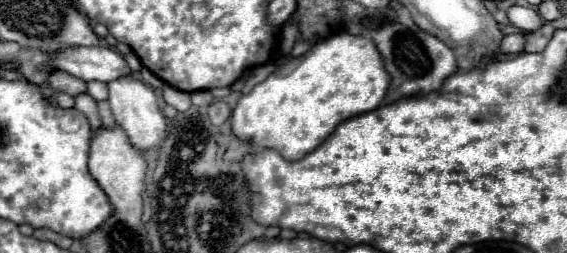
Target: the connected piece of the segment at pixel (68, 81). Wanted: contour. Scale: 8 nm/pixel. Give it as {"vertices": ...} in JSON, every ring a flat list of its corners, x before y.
{"vertices":[[55,72,49,76,49,84,53,90,85,90,85,82,77,80,75,76,69,76,67,72]]}

